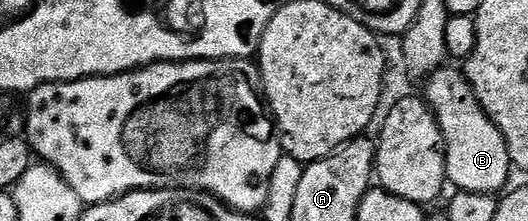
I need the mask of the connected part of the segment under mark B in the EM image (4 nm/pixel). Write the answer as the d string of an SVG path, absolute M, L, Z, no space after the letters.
M450 68L437 69L425 82L424 92L424 100L434 112L446 143L446 175L449 184L464 193L501 194L507 188L506 180L512 174L504 135L480 107L465 72L461 68Z

